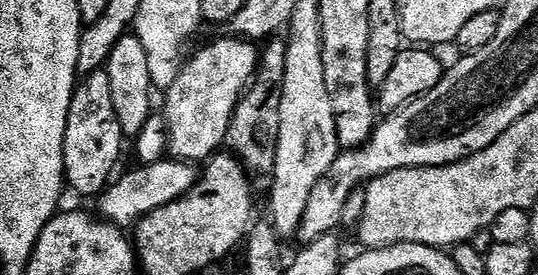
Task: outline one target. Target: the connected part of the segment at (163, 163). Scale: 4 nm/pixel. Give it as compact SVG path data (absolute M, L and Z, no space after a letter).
M165 157L156 163L136 165L133 171L122 175L99 196L99 214L109 223L128 229L139 223L143 215L154 213L154 209L162 209L162 205L170 205L170 201L185 195L196 183L198 171L193 164L186 163L183 159Z

